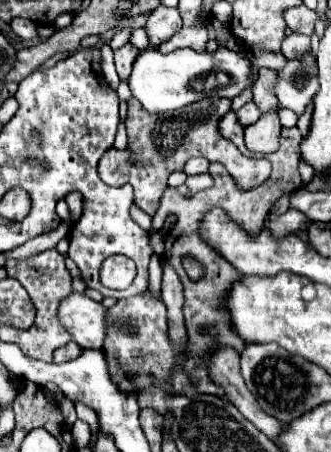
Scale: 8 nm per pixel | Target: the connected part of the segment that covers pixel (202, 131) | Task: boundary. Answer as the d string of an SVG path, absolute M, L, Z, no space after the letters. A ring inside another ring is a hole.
M225 97L203 99L179 111L161 113L161 115L147 113L135 99L129 99L127 105L129 109L127 109L125 125L127 125L127 135L129 135L129 151L119 151L119 149L105 151L99 161L99 175L111 187L117 187L121 183L131 183L135 189L135 203L145 213L153 215L157 211L157 201L167 189L167 177L173 171L183 169L189 157L205 157L209 161L223 163L241 187L255 187L257 183L263 183L269 177L271 163L267 159L245 157L229 139L225 139L219 133L219 127L217 127L219 119L231 109L229 99ZM171 121L175 121L177 127L171 127ZM131 153L135 155L133 167L129 163Z

